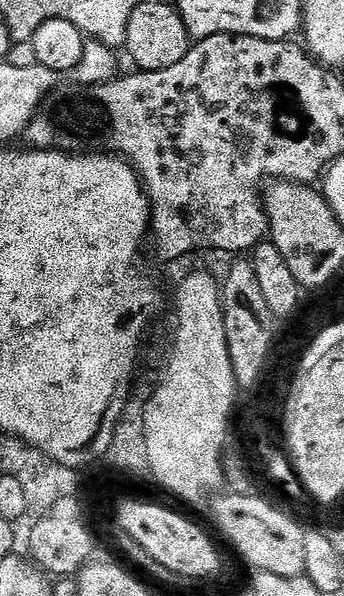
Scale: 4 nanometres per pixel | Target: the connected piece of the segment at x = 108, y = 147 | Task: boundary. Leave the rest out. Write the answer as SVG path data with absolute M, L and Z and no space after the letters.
M135 73L124 75L110 83L98 83L96 87L62 86L46 95L41 108L25 128L24 142L29 142L26 144L38 151L112 153L133 166L145 194L149 196L149 206L157 215L185 215L185 211L193 211L193 203L189 203L189 199L193 199L193 191L201 187L201 179L197 179L197 175L201 175L201 159L205 159L205 155L201 155L201 135L197 135L197 143L189 139L189 151L185 151L185 147L181 147L181 143L185 143L185 139L181 139L181 131L185 131L185 127L180 127L179 121L169 123L165 115L162 119L145 119L145 107L149 107L149 103L145 103L147 89L141 91L145 83L141 83Z

